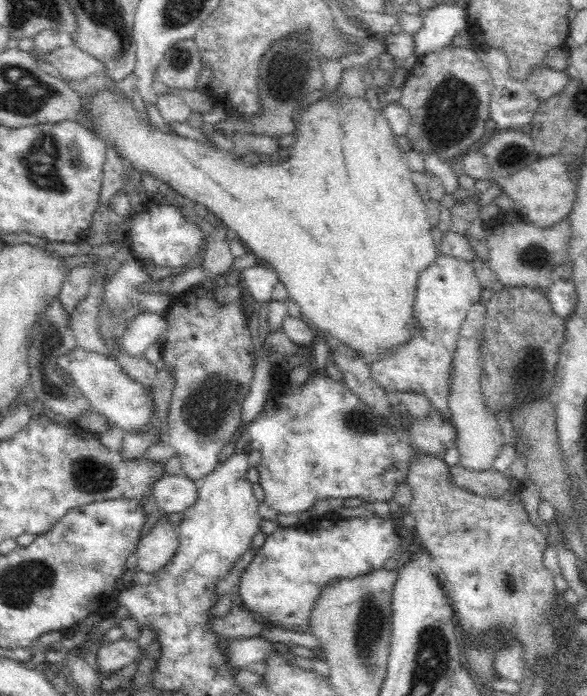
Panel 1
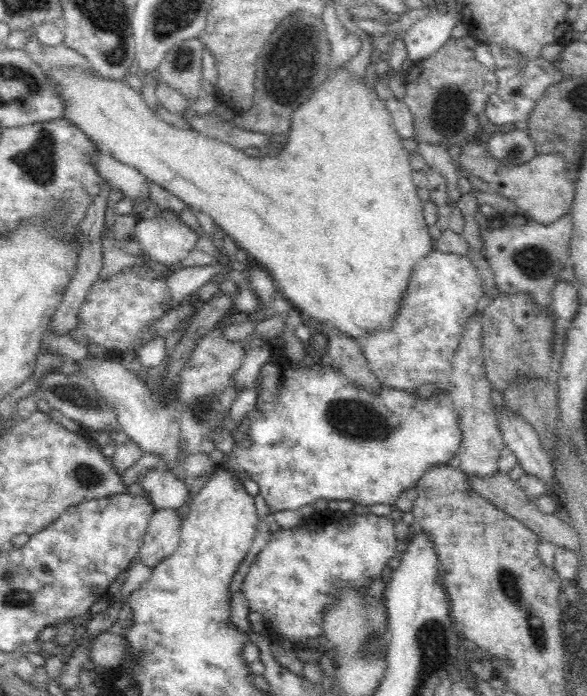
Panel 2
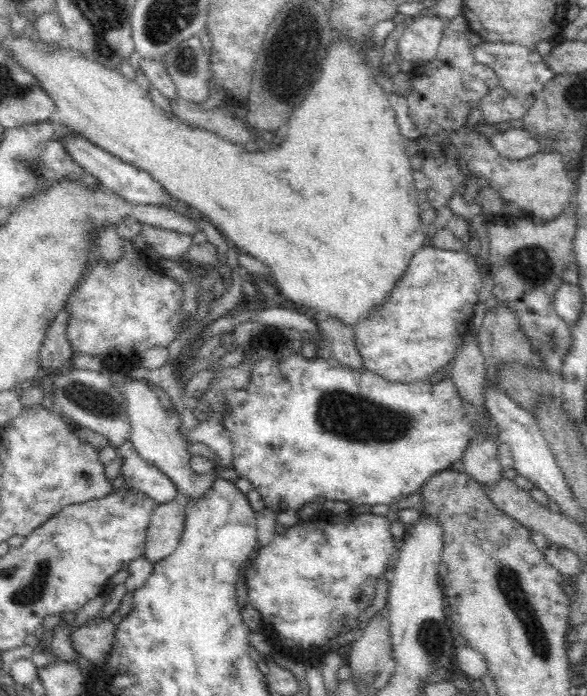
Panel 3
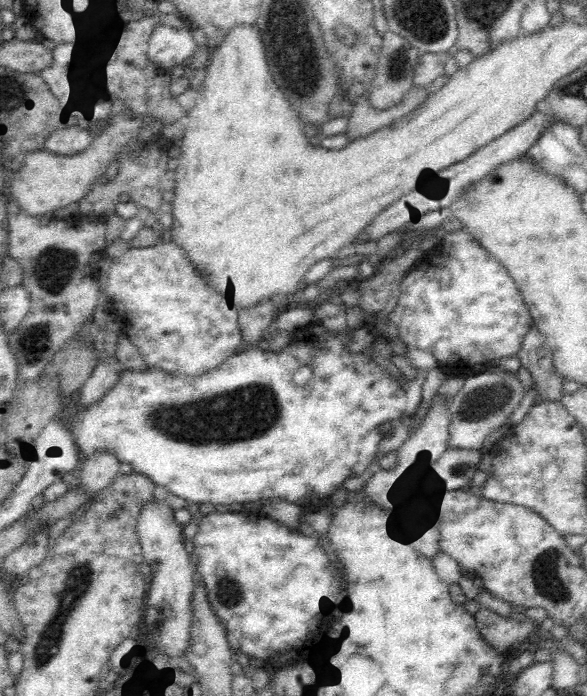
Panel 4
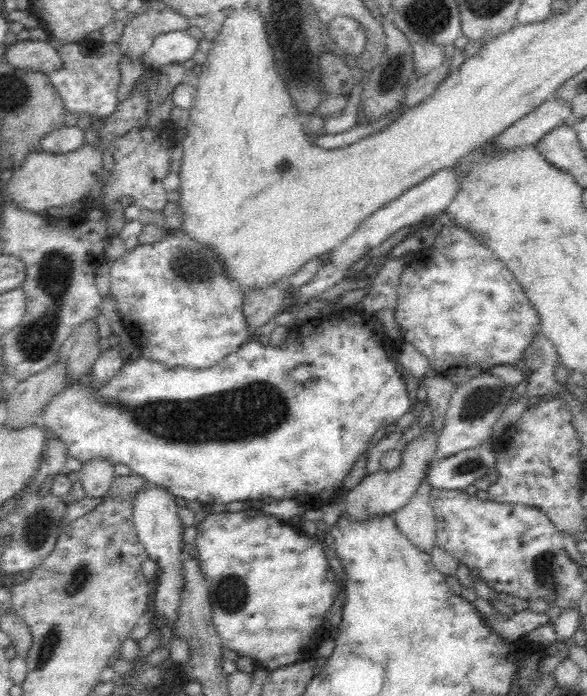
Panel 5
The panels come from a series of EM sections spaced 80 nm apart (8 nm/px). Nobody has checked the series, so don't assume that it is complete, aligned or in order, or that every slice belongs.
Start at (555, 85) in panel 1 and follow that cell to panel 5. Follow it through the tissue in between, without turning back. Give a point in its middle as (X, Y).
(88, 82)

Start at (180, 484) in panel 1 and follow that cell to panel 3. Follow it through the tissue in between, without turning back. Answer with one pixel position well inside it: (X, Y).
(142, 476)

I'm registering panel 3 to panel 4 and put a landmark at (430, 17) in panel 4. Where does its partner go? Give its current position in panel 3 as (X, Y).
(156, 17)

